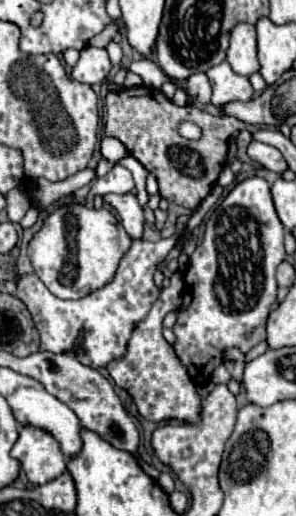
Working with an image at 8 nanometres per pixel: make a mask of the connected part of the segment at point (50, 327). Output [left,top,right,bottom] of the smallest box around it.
[16,215,190,367]

